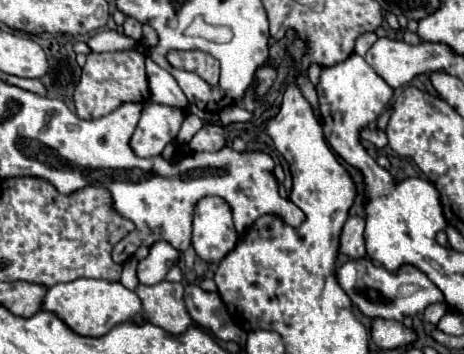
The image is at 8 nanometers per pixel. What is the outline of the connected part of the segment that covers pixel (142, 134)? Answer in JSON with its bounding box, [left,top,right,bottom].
[130,102,186,158]

